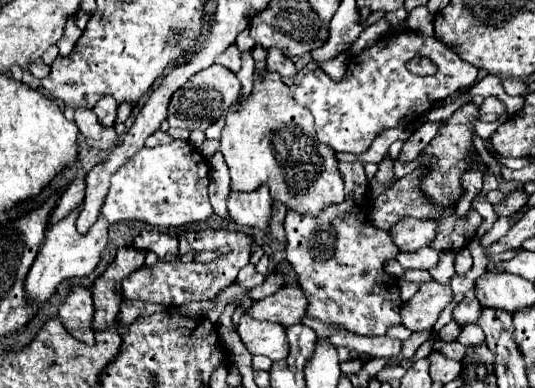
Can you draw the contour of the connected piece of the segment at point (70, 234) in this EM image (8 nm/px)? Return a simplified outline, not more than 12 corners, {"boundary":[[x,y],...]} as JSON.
{"boundary":[[78,208],[46,232],[26,298],[44,306],[64,280],[92,274],[106,246],[98,218],[76,232]]}

